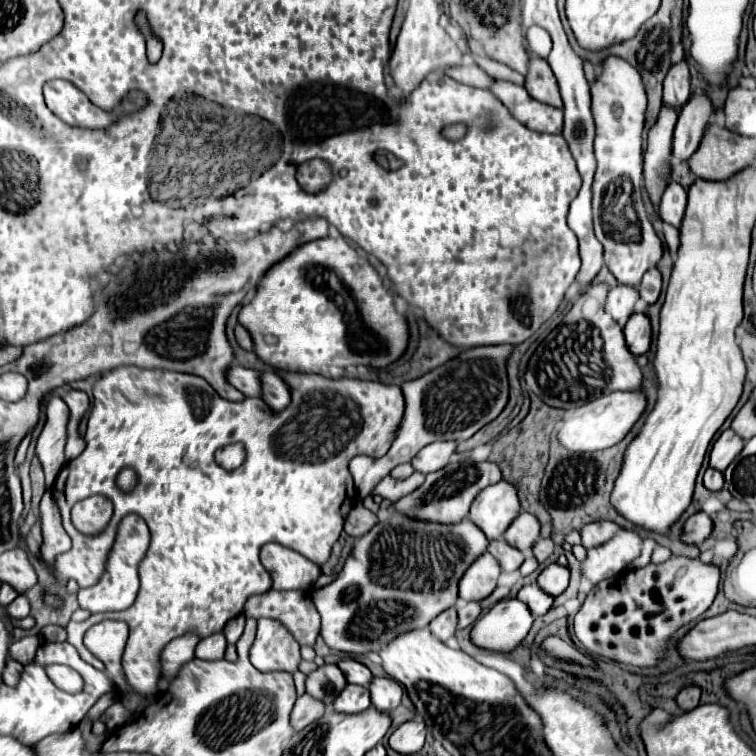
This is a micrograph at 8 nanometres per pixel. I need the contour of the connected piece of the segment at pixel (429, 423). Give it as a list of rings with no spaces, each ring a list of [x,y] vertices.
[[[513,346],[471,348],[425,376],[401,386],[405,396],[405,412],[389,452],[383,458],[373,460],[366,455],[357,455],[349,463],[349,471],[361,499],[369,496],[395,466],[410,462],[423,446],[443,438],[457,438],[457,442],[467,440],[499,416],[509,398],[505,372],[505,356],[509,356],[509,348]]]

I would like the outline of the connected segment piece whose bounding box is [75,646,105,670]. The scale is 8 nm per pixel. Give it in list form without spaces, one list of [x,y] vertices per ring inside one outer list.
[[[75,646],[77,648],[77,652],[79,652],[79,656],[85,660],[85,662],[89,662],[93,668],[97,668],[97,670],[105,670],[105,664],[101,662],[101,660],[97,660],[85,646]]]

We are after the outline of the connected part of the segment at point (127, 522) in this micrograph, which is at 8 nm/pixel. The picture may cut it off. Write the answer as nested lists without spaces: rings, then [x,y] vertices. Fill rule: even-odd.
[[[129,514],[120,522],[117,536],[107,559],[107,568],[101,580],[93,588],[81,588],[79,590],[79,604],[81,608],[95,612],[121,612],[125,608],[131,608],[137,600],[139,592],[139,574],[137,566],[145,558],[150,544],[150,532],[147,524],[137,516]]]

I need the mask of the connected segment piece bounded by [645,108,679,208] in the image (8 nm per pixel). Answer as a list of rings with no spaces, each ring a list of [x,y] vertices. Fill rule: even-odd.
[[[663,108],[659,120],[649,130],[649,146],[645,152],[645,186],[655,204],[659,206],[659,196],[665,190],[665,168],[669,164],[669,140],[673,136],[673,124],[677,122],[677,110]]]

